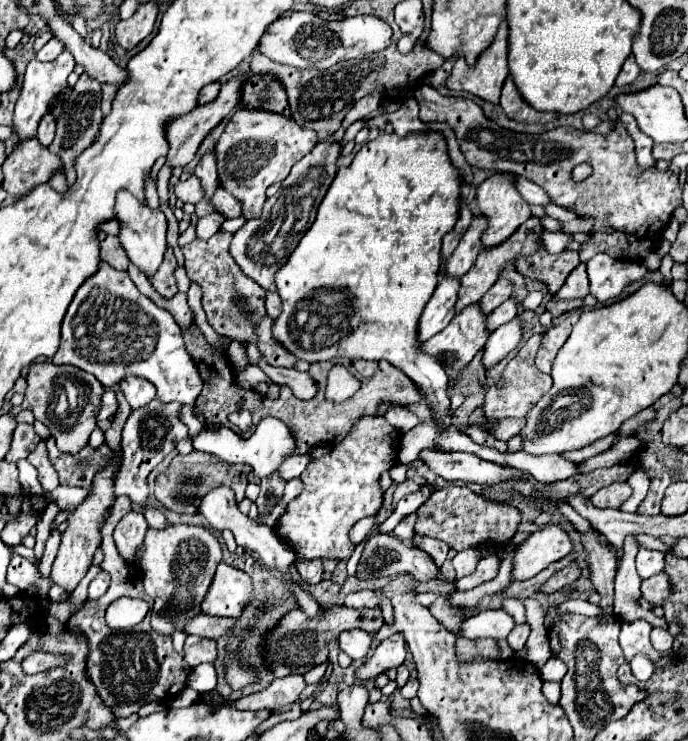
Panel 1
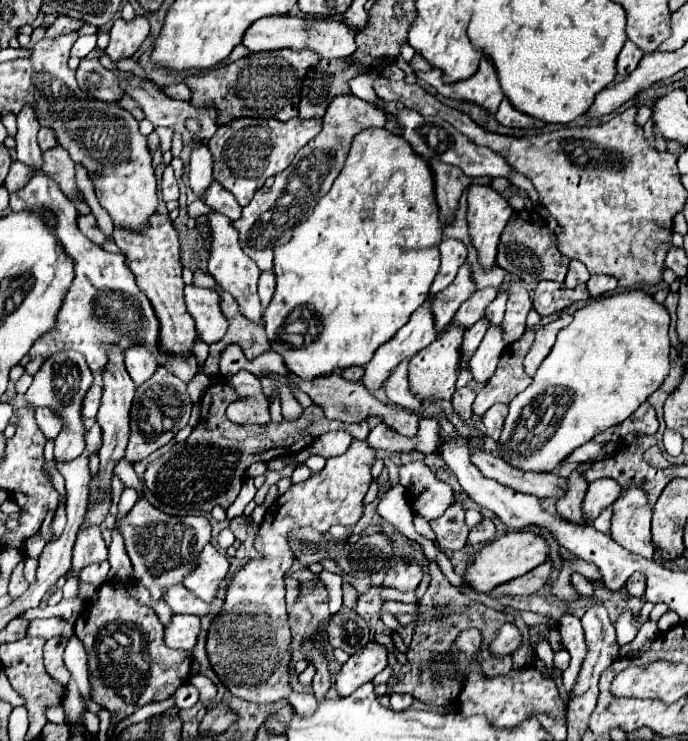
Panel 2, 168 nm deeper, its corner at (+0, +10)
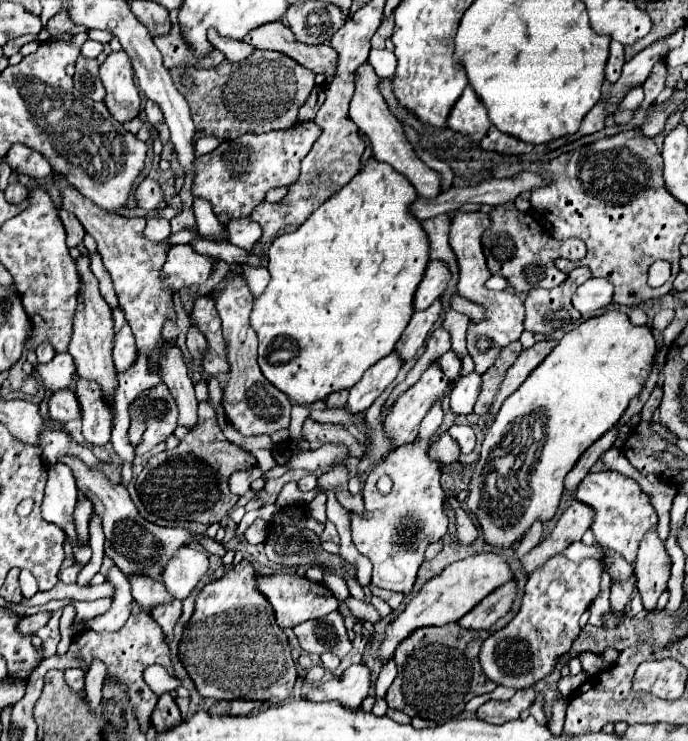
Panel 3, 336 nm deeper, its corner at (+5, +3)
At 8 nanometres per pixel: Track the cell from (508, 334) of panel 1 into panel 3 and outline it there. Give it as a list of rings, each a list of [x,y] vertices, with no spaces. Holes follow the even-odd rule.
[[[471,371],[469,375],[461,377],[451,391],[451,409],[459,415],[469,415],[477,401],[481,383],[483,379],[481,379],[481,373],[477,371]]]

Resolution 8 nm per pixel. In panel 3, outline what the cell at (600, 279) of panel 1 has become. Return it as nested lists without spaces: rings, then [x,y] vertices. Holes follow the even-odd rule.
[[[589,279],[573,293],[573,307],[581,315],[591,315],[611,303],[613,285],[607,279]]]

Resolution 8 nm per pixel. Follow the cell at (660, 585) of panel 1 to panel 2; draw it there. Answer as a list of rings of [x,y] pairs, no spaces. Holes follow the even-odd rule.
[[[634,572],[628,580],[626,580],[626,590],[632,596],[642,596],[646,590],[646,576],[642,572]]]

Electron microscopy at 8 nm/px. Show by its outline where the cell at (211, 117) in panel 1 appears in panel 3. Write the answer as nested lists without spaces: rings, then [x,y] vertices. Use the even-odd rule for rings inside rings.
[[[213,136],[200,138],[196,143],[195,155],[197,155],[197,157],[200,157],[201,155],[210,153],[211,151],[213,151],[213,149],[216,149],[222,142],[222,139]]]

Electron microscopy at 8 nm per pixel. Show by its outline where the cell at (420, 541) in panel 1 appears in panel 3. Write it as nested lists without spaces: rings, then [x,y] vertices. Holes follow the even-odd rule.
[[[459,623],[415,629],[395,649],[393,657],[399,673],[385,695],[389,707],[399,709],[409,717],[419,715],[431,721],[443,721],[461,715],[469,699],[491,693],[497,687],[497,683],[485,677],[479,665],[479,647],[487,637],[489,631],[465,629]]]

